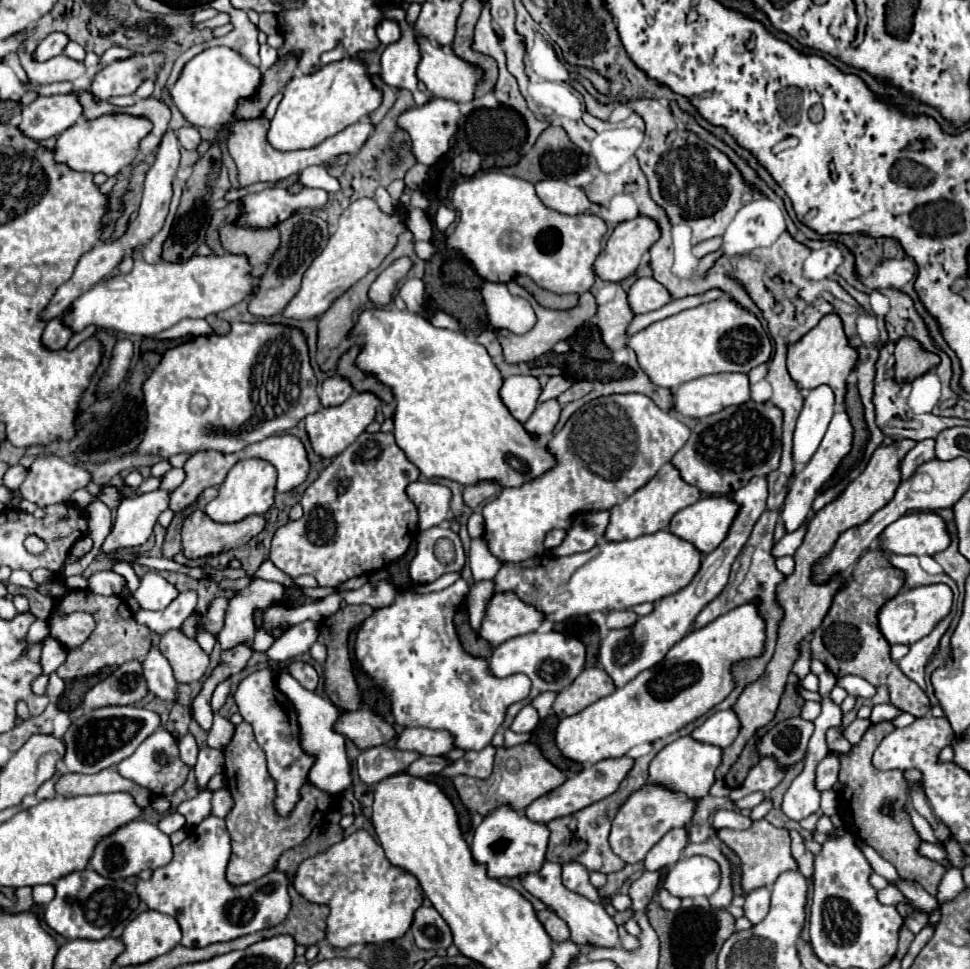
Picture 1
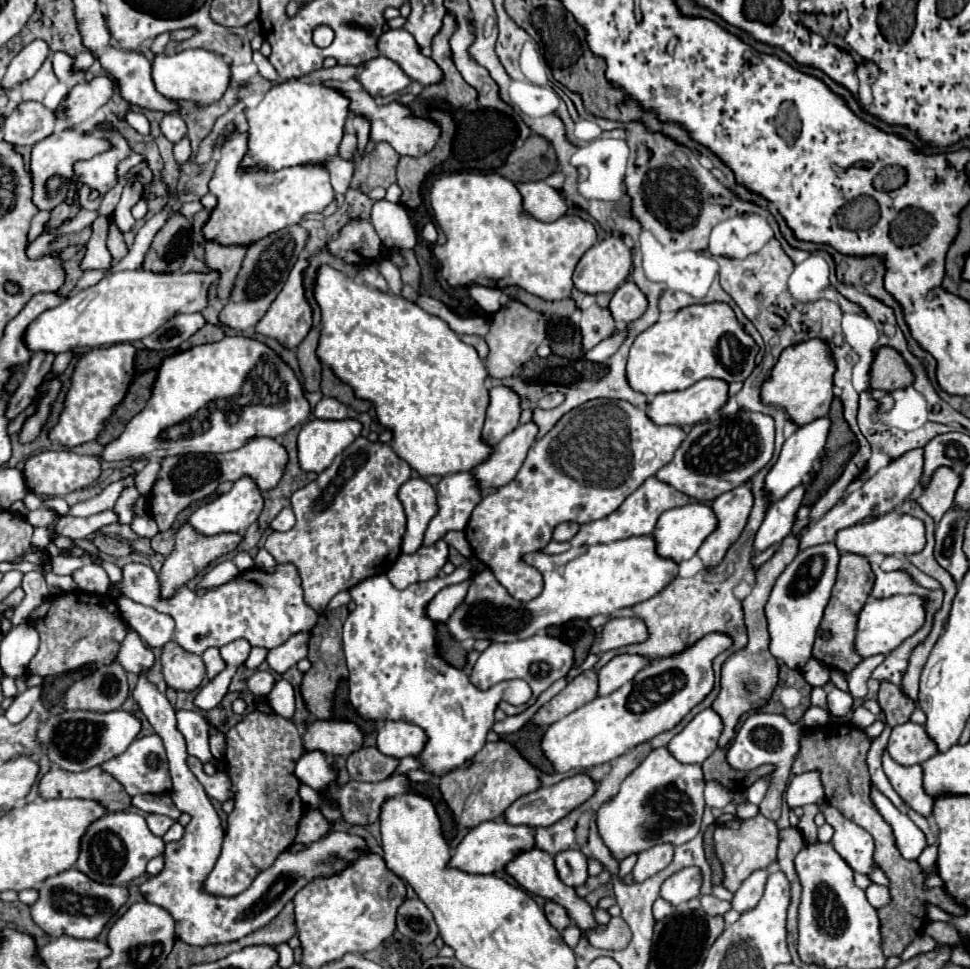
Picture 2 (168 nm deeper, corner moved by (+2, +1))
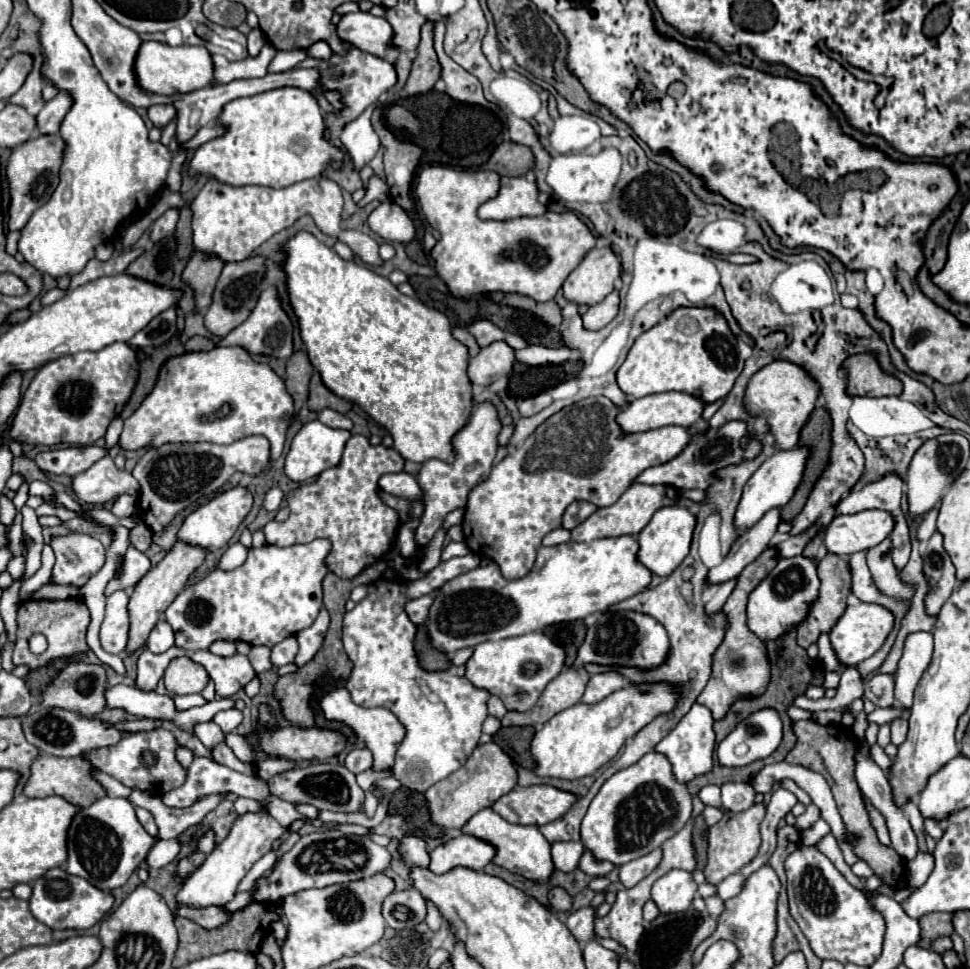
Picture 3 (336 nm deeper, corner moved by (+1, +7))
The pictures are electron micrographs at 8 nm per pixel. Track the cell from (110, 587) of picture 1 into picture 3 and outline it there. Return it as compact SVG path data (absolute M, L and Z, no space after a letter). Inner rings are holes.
M71 533L67 537L53 537L51 547L57 557L51 577L55 583L83 587L105 563L105 547L91 535Z

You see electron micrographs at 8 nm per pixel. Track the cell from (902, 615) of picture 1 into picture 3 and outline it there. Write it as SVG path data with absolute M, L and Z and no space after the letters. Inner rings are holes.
M851 595L847 599L847 611L843 613L843 617L837 621L837 625L833 627L829 639L831 645L837 653L837 657L847 665L857 665L861 661L865 661L867 657L871 657L875 651L881 649L881 645L885 643L885 639L889 637L889 633L893 631L895 625L895 615L883 607L883 605L875 605L875 603L863 603L859 601L855 595Z

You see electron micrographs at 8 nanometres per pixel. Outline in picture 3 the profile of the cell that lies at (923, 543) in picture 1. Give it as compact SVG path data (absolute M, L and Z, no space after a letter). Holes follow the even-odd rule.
M867 509L853 515L835 517L825 531L825 545L829 553L851 555L857 551L867 551L879 545L891 535L895 519L891 513L879 509Z

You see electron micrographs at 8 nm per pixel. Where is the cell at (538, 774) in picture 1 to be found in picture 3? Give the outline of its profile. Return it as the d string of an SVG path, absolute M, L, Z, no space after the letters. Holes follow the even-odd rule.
M483 743L479 745L473 755L467 759L467 763L447 779L435 783L427 793L427 803L431 809L433 823L441 825L443 829L463 827L479 809L489 809L499 797L507 795L517 787L517 769L513 765L513 759L501 751L497 743Z

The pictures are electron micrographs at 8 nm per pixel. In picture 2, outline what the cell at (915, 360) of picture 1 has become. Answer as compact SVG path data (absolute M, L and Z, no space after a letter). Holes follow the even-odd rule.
M880 347L874 353L870 367L870 389L880 389L892 393L896 389L906 389L912 385L912 373L898 351L892 347Z

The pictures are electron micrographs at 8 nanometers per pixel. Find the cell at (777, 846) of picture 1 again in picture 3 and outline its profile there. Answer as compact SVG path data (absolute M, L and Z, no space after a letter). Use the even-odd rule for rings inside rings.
M755 803L753 807L749 807L747 811L741 811L741 813L727 811L725 817L709 829L709 855L707 855L709 861L705 867L705 877L709 883L717 885L725 877L743 869L757 855L757 851L761 847L759 827L761 827L763 817L765 817L765 805Z

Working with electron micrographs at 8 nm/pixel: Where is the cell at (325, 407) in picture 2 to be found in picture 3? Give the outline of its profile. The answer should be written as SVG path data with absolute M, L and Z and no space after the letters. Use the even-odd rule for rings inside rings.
M333 409L319 411L319 421L329 425L329 427L337 427L337 429L351 429L351 425L353 425L349 417L345 417L345 415L341 415L341 413L333 411Z

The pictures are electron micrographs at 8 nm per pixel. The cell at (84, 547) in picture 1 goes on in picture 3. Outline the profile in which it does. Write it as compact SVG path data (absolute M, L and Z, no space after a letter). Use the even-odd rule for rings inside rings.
M139 523L135 529L129 531L129 543L139 551L147 551L149 549L151 537L153 537L153 531L145 523Z

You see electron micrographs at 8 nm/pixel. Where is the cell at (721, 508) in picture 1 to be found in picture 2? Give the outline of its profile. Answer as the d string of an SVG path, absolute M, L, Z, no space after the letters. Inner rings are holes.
M688 503L684 507L676 507L670 511L664 511L658 517L658 523L654 527L654 543L656 543L656 553L662 559L670 559L674 563L682 563L690 557L696 555L696 551L700 549L700 545L704 543L704 539L710 535L710 531L714 531L716 527L716 519L714 513L710 511L708 505L702 503Z

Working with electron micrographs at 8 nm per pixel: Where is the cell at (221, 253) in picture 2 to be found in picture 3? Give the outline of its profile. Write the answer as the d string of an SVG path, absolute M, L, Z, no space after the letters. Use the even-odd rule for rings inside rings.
M199 251L193 253L193 257L189 259L183 271L183 281L191 283L191 287L195 289L197 311L209 309L223 265L225 261L219 261L219 257L205 257L205 253L199 253Z

